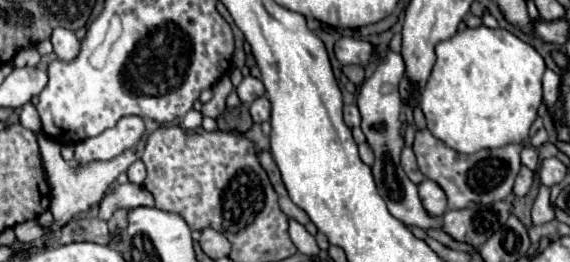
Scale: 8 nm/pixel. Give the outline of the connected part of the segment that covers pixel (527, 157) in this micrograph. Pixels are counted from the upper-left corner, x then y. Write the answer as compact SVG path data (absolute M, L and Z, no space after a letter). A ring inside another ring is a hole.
M523 146L523 150L521 150L521 162L523 162L527 168L535 170L535 166L537 166L537 160L539 160L539 154L537 154L537 150L535 150L533 146Z

